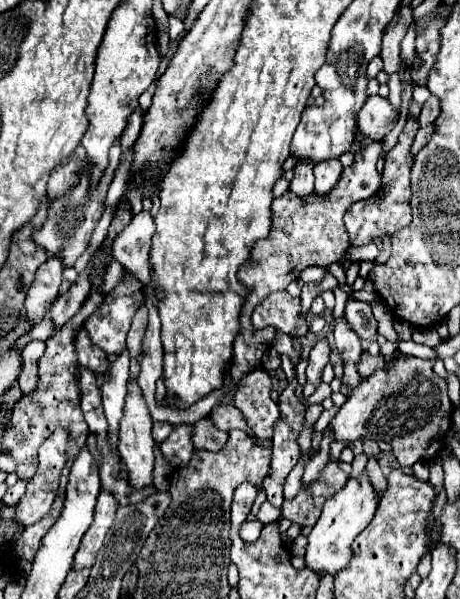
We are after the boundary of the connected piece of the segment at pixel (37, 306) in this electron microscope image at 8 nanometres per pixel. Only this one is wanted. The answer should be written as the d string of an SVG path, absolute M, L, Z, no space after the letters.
M53 255L37 269L35 281L25 299L27 321L31 323L31 327L43 321L47 305L59 297L61 281L63 281L63 261Z

